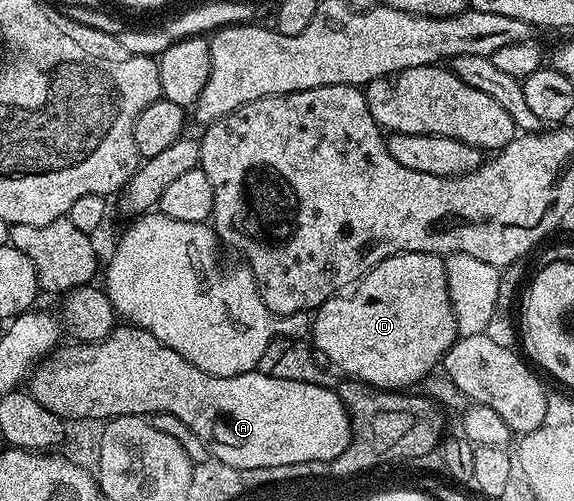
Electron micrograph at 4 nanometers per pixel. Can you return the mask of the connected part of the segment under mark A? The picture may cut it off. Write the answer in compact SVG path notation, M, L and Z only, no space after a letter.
M133 323L122 324L119 324L104 339L85 343L70 343L67 349L59 347L49 357L40 361L28 378L28 391L36 399L36 403L40 403L40 407L48 407L48 411L60 415L66 421L86 419L105 423L111 417L123 417L124 415L132 415L133 417L146 417L155 413L176 415L176 419L180 419L180 423L185 423L189 429L196 431L196 435L200 435L200 439L204 439L211 458L227 464L230 468L239 466L241 468L268 469L292 464L301 465L309 461L331 463L350 445L352 440L351 419L349 411L346 410L344 403L341 401L337 388L331 387L329 384L274 378L271 374L260 374L257 371L232 375L231 377L208 375L208 371L200 371L200 367L192 367L192 363L188 363L188 359L184 359L184 355L176 355L176 351L172 351L172 347L164 347L164 343L160 343L160 339L156 339L156 335L139 329Z

